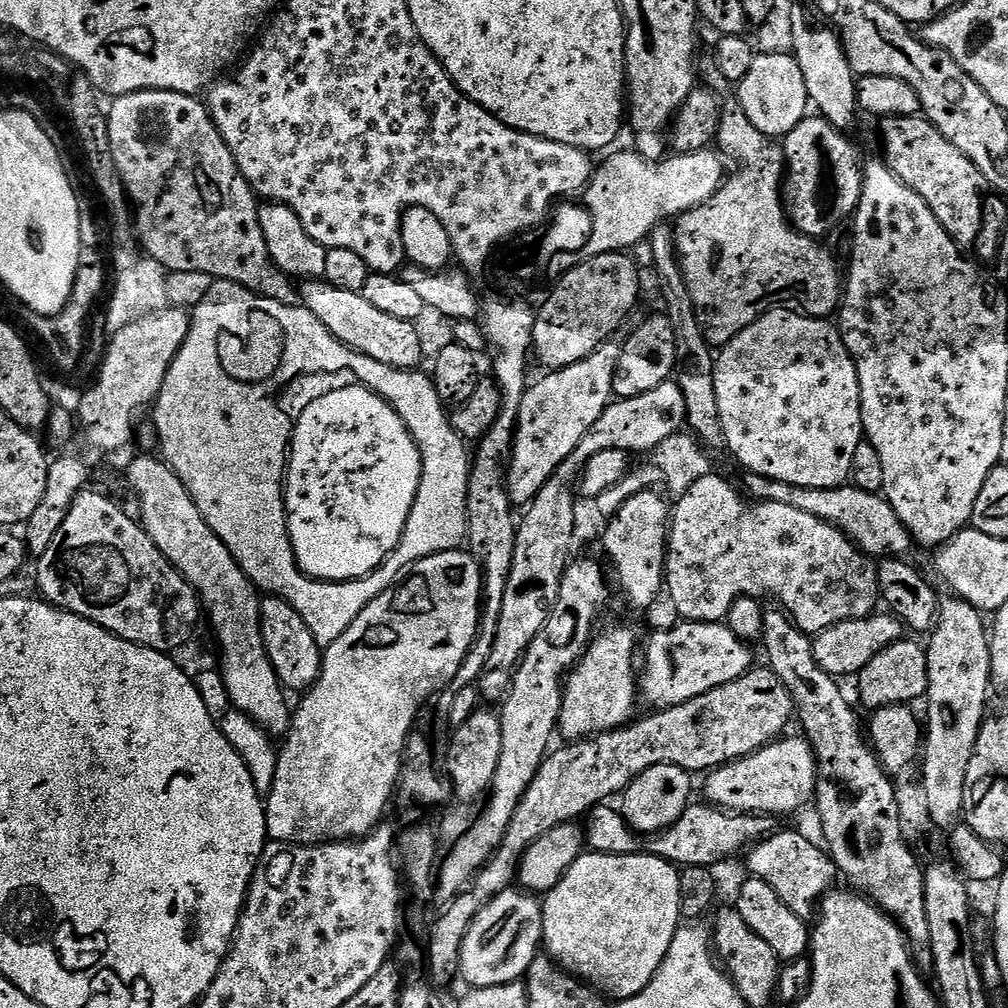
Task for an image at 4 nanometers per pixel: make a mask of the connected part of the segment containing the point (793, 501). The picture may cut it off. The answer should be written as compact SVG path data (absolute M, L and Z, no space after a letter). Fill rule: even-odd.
M747 471L744 474L745 491L753 495L755 501L774 501L795 509L814 514L820 520L825 520L843 532L865 555L874 558L900 558L905 555L908 547L913 547L914 541L902 526L898 514L888 505L883 495L862 491L855 485L841 485L838 488L806 488L796 487L792 483L778 482L765 476Z

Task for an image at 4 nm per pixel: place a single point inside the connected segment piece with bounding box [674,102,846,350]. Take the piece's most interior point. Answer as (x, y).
(741, 256)

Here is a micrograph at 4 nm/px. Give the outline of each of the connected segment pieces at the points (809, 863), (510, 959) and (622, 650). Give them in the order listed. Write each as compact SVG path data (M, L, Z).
M773 831L746 852L749 873L772 887L775 894L804 921L811 921L818 905L838 880L836 863L819 843L811 844L800 832Z
M509 890L498 894L474 918L470 930L462 944L460 951L459 975L464 976L468 986L483 986L493 984L513 984L516 980L524 980L528 975L530 966L541 955L544 943L544 910L541 901L535 895L524 890Z
M608 628L605 632L597 631L592 642L573 666L564 682L564 697L560 711L559 735L568 742L575 742L590 736L599 736L601 732L612 732L623 728L637 715L636 696L638 700L638 672L632 667L638 664L638 644L636 648L636 632L632 628Z

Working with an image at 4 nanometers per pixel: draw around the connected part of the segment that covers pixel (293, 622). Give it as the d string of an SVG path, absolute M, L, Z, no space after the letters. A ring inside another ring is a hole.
M265 595L260 602L260 621L262 622L262 638L266 646L266 654L278 674L280 683L289 693L303 693L316 683L320 677L320 667L324 661L322 646L314 638L310 626L290 606L282 596Z

